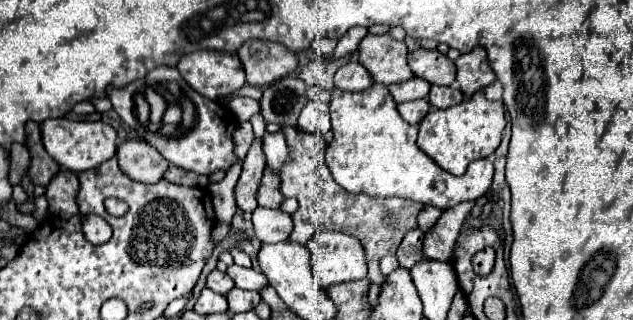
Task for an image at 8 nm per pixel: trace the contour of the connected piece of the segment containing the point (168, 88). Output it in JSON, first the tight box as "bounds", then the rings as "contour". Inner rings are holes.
{"bounds":[109,66,239,176],"contour":[[[159,66],[159,68],[151,70],[143,80],[131,82],[129,86],[125,86],[121,90],[111,88],[109,100],[115,108],[115,112],[121,116],[121,120],[127,126],[131,126],[133,130],[137,130],[137,134],[145,142],[155,146],[155,150],[177,168],[209,176],[217,170],[227,172],[235,162],[239,162],[239,158],[235,156],[235,150],[233,150],[233,132],[237,128],[237,118],[231,114],[229,108],[221,106],[219,102],[207,100],[205,96],[193,92],[191,86],[181,78],[177,68]],[[145,88],[155,88],[169,104],[167,112],[163,114],[161,124],[157,124],[157,126],[141,124],[135,114],[135,96],[139,92],[143,92]]]}

